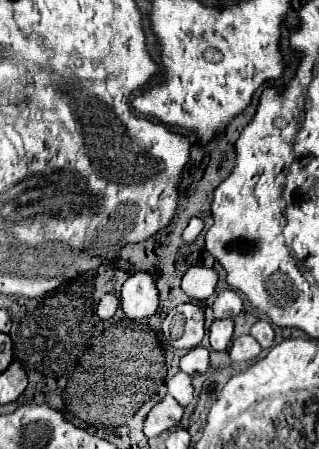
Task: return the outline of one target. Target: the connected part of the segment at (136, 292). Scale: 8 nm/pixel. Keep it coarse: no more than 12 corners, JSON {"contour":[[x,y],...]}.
{"contour":[[150,273],[122,285],[120,305],[128,319],[154,315],[158,289]]}

